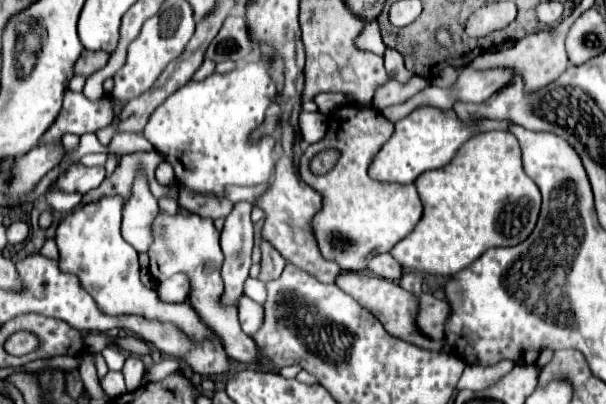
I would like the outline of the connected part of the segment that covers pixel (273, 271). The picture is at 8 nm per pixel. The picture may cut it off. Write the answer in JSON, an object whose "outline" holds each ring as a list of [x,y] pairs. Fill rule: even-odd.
{"outline":[[[262,242],[260,250],[262,250],[262,262],[260,262],[260,274],[258,274],[258,278],[262,282],[276,280],[282,274],[284,266],[286,266],[284,258],[272,246],[268,246],[268,242]]]}

